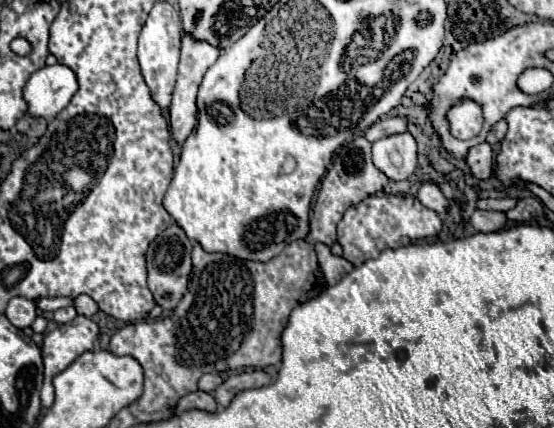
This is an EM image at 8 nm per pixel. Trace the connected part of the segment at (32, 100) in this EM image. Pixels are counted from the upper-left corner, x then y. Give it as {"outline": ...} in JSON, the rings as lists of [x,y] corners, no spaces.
{"outline":[[[60,63],[52,67],[42,67],[28,79],[24,87],[28,113],[32,117],[44,117],[52,121],[70,103],[76,91],[78,81],[76,73],[70,67]]]}

